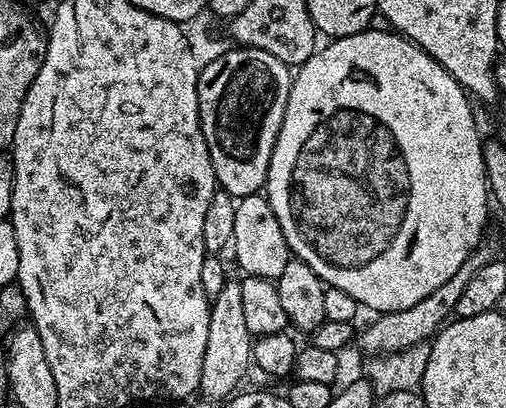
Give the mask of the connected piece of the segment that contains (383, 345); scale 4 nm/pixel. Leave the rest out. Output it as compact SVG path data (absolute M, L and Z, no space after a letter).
M482 248L473 250L468 256L468 260L464 260L464 264L460 264L460 268L456 268L455 274L449 280L444 280L444 284L440 284L440 288L436 288L436 292L432 292L432 296L424 296L424 300L420 300L420 304L412 304L412 308L393 310L390 314L379 313L375 317L378 319L363 334L362 331L360 334L360 342L362 338L362 346L367 350L366 354L370 356L392 354L411 348L412 345L429 343L442 329L447 319L453 315L456 300L460 300L461 293L468 285L468 279L476 273L476 268L480 268L488 261L488 255L484 251L485 249Z

